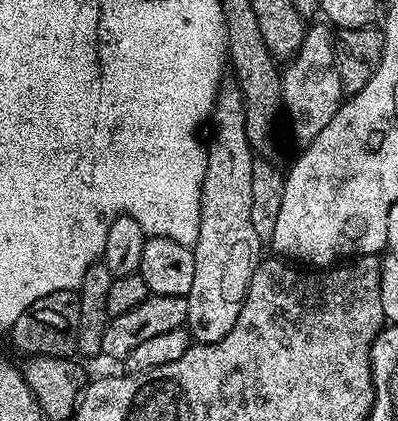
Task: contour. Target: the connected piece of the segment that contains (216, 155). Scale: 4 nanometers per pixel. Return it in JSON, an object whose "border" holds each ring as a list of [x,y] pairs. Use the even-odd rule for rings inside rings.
{"border":[[[237,85],[221,87],[214,103],[212,126],[213,122],[214,146],[212,142],[208,150],[208,168],[202,185],[200,236],[192,247],[196,276],[192,276],[192,288],[185,295],[188,304],[185,325],[198,344],[218,342],[232,332],[256,268],[264,260],[264,238],[256,232],[256,224],[252,220],[252,168],[256,150],[246,135],[246,106]]]}

